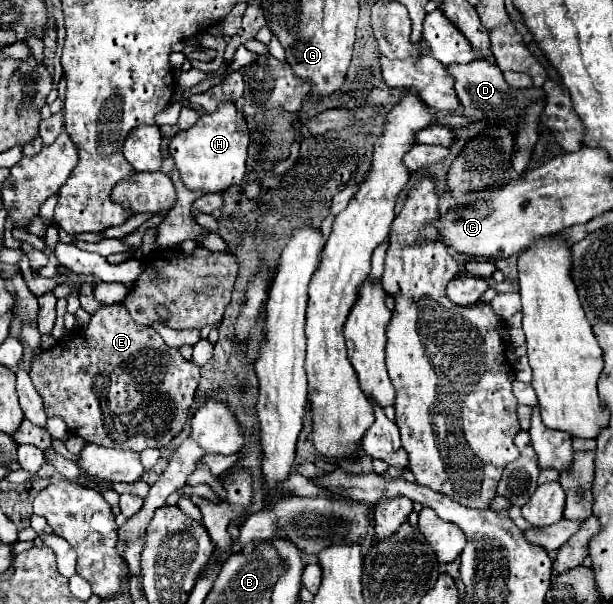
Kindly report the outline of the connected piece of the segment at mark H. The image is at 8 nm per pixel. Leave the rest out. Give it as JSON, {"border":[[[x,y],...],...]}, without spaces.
{"border":[[[222,103],[216,113],[202,115],[194,127],[180,131],[170,143],[170,155],[176,161],[182,183],[192,191],[222,193],[230,185],[240,185],[246,175],[246,153],[250,131],[244,115],[234,103]]]}

